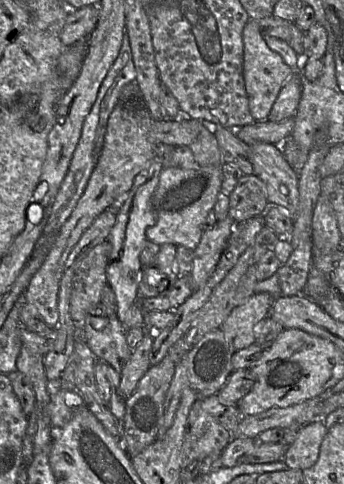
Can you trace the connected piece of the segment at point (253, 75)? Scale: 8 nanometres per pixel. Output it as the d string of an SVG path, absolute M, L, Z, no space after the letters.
M249 19L242 31L243 42L243 79L248 97L251 116L255 122L268 119L271 108L280 90L290 76L295 72L266 44L257 20Z

